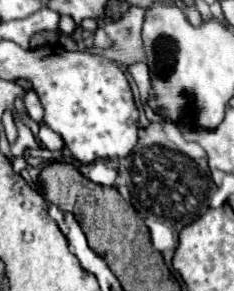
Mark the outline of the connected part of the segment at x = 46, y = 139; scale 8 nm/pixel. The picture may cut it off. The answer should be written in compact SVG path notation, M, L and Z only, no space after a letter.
M41 124L41 130L39 130L37 138L39 138L39 142L43 144L43 148L47 148L47 150L61 150L61 148L63 148L61 136L57 136L57 134L55 134L51 128L47 128L45 124Z

